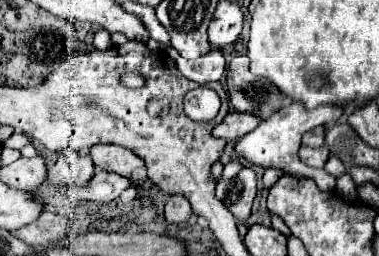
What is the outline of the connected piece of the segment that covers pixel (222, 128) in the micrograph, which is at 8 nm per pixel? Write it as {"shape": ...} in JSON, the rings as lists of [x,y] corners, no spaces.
{"shape":[[[234,111],[234,113],[228,113],[226,119],[220,125],[214,127],[212,133],[216,137],[224,137],[228,141],[236,141],[242,135],[246,135],[248,131],[252,131],[254,127],[258,127],[260,121],[262,119],[252,115],[252,113],[238,113],[238,111]]]}

